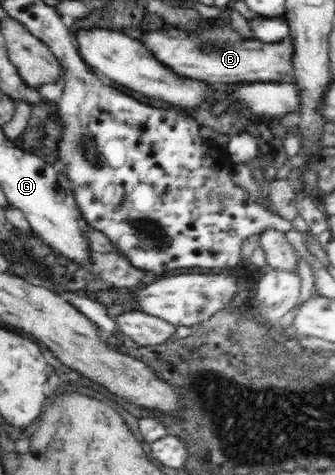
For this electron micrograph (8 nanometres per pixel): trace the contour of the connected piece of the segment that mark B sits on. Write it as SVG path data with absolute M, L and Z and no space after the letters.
M206 24L191 32L178 28L141 32L140 41L152 56L183 80L203 80L207 85L281 83L281 78L293 76L290 36L267 44L257 38L241 37L230 25L214 28Z

